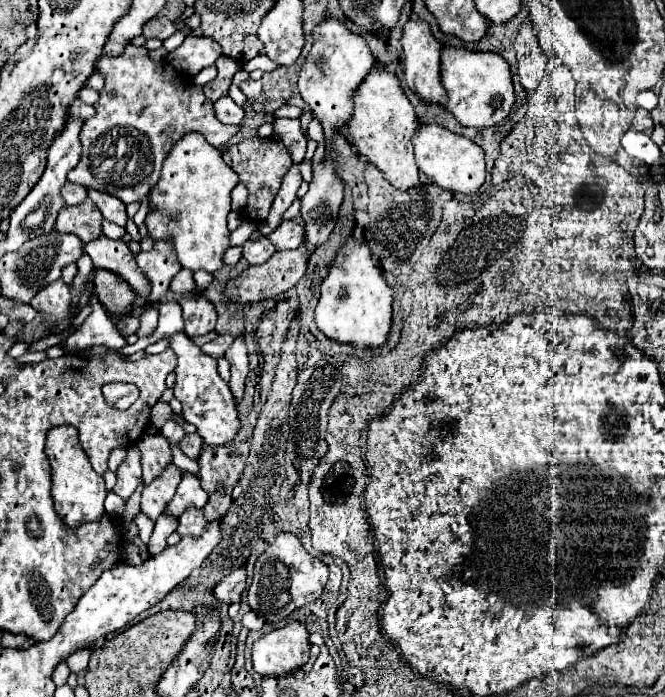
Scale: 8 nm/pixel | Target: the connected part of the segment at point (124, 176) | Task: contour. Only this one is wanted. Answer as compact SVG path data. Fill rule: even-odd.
M129 45L119 57L111 57L111 59L103 57L99 61L99 71L105 77L105 87L101 89L101 97L95 103L97 113L89 117L83 125L83 131L81 131L83 155L81 155L79 165L67 177L73 183L113 195L125 201L125 205L129 205L133 201L141 201L157 185L165 157L183 135L201 133L209 145L219 149L239 131L239 127L223 125L215 117L213 103L203 95L201 87L187 83L189 79L183 77L179 71L175 71L173 65L169 65L167 61L159 61L159 63L151 61L147 57L145 47Z

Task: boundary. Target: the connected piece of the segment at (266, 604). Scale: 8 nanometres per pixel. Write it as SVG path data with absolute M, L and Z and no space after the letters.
M281 533L255 563L255 577L247 591L247 603L251 611L263 617L267 623L279 623L285 621L295 609L319 599L327 577L329 567L323 561L311 557L293 533Z

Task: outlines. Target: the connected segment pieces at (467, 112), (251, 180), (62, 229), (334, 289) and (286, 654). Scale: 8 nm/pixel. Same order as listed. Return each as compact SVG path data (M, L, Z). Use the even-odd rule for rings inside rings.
M443 49L441 81L447 91L445 109L465 127L491 127L503 121L515 103L509 63L495 53L471 53L467 49Z
M253 137L253 139L247 139L247 141L241 141L233 147L229 147L225 153L223 153L223 161L239 175L239 181L249 189L249 203L245 207L245 217L255 221L255 223L261 223L267 219L269 215L269 209L271 209L271 203L281 187L281 179L283 175L289 171L289 167L293 165L291 163L291 153L289 149L279 141L279 139L259 139L259 137Z
M85 199L81 205L65 205L55 221L55 229L59 233L73 233L77 235L83 245L87 245L93 239L99 239L103 229L103 215L99 215L97 205L91 199Z
M349 237L339 249L329 275L321 283L321 297L315 307L317 329L343 345L351 347L381 347L391 331L391 287L385 283L381 269L373 263L365 243Z
M297 621L287 623L253 643L253 669L263 677L283 677L307 663L309 649L305 625Z

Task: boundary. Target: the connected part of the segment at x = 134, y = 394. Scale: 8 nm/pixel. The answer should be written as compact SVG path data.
M107 383L103 387L103 395L111 407L127 410L139 397L139 389L133 383Z

